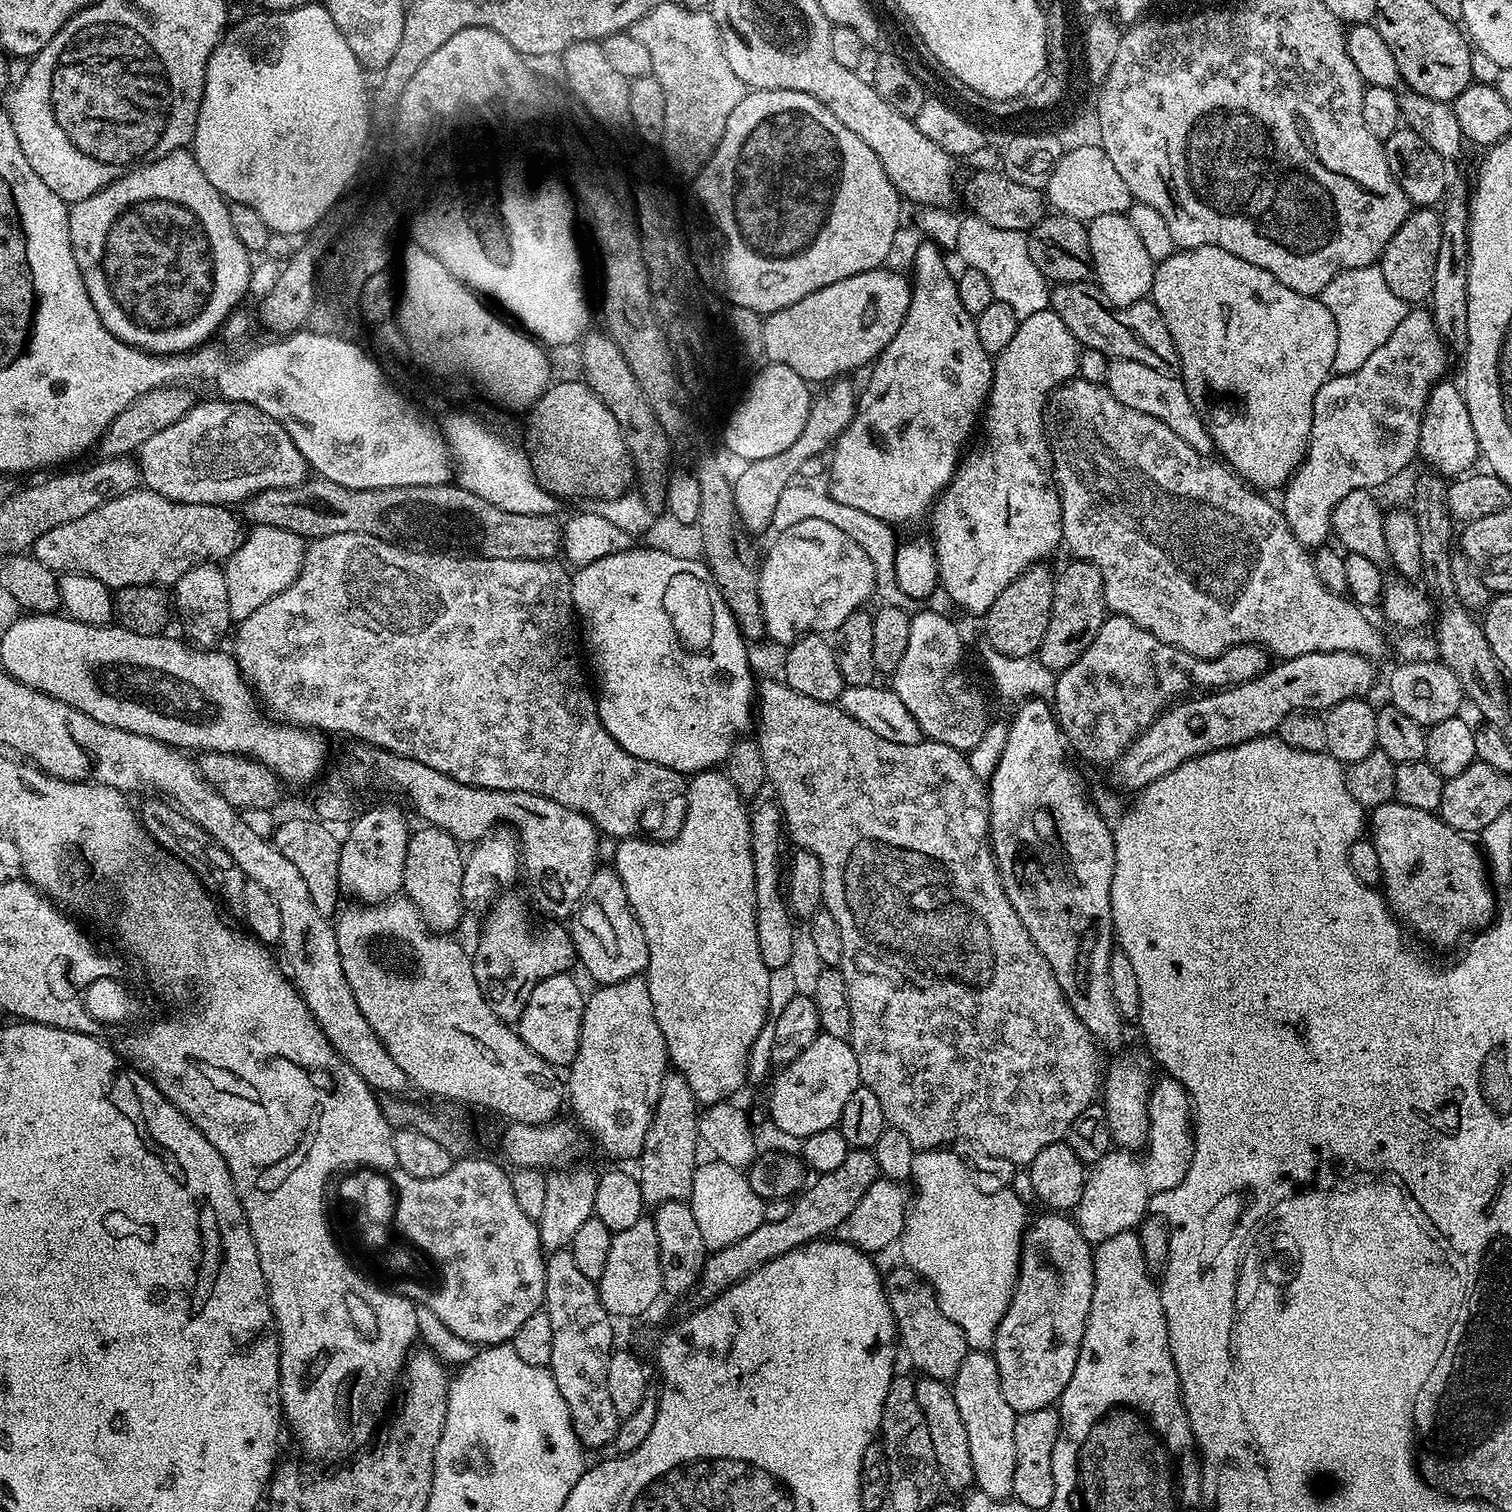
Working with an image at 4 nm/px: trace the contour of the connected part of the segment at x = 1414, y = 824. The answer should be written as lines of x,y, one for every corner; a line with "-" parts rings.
1395,802
1371,809
1370,832
1371,828
1370,839
1377,848
1378,859
1381,862
1383,895
1393,917
1405,929
1413,928
1422,939
1429,940
1440,948
1448,948
1451,944
1461,943
1460,932
1472,934
1492,923
1498,907
1496,908
1496,900
1492,897
1490,872
1481,849
1472,848
1471,842
1468,841
1471,839
1446,826
1436,812
1414,810
1414,806

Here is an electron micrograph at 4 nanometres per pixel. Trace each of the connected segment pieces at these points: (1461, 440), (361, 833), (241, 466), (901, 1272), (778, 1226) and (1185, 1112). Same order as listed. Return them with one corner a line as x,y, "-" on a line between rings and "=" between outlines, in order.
1449,382
1435,384
1430,390
1424,406
1424,417
1420,423
1419,459
1425,460
1429,469
1445,478
1459,478
1473,471
1472,463
1480,456
1478,438
1474,426
1470,426
1470,410
1466,410
1464,393
=
380,804
369,812
364,812
355,817
347,825
348,833
343,833
340,841
340,861
338,862
338,874
340,875
341,889
353,892
357,901
365,905
382,904
386,900
393,899
403,889
404,879
402,870
406,870
406,846
410,835
410,827
404,821
404,816
396,808
388,804
=
211,399
205,404
193,403
192,409
182,418
178,418
174,426
158,430
154,438
146,438
138,453
139,479
143,487
183,504
240,506
254,494
264,490
294,488
309,479
308,463
282,425
262,414
253,404
=
905,1266
894,1269
889,1276
887,1273
883,1281
903,1355
908,1355
917,1373
945,1382
953,1380
970,1349
962,1329
942,1312
935,1290
914,1269
=
852,1150
840,1166
829,1172
821,1172
807,1190
801,1191
792,1200
792,1209
782,1222
770,1222
758,1226
758,1230
746,1234
734,1246
726,1246
722,1250
711,1253
700,1275
698,1293
700,1300
707,1302
725,1292
731,1284
737,1284
743,1276
749,1276
754,1270
761,1268
766,1262
778,1258
795,1248
802,1248
811,1240
819,1240
835,1233
836,1228
846,1222
850,1210
862,1202
862,1194
870,1190
872,1183
878,1179
880,1171
878,1162
872,1157
871,1151
=
1164,1074
1153,1083
1148,1092
1148,1139
1146,1151
1137,1154
1132,1150
1113,1150
1106,1153
1091,1169
1090,1176
1096,1180
1148,1180
1148,1196
1166,1190
1174,1190
1182,1178
1186,1178
1186,1170
1190,1170
1190,1162
1194,1154
1194,1121
1192,1118
1192,1100
1188,1091
1170,1075

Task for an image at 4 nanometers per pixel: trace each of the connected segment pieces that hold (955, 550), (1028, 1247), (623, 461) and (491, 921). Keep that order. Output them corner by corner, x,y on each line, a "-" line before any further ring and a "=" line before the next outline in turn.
1046,307
1040,313
1030,314
1029,317
1021,319
1018,330
1014,334
1014,339
1006,345
1006,350
1002,350
1000,355
995,357
994,371
992,374
992,388
988,392
986,407
982,413
982,432
984,428
984,440
988,443
988,448
976,448
972,453
961,459
956,466
956,472
952,476
952,481
948,483
947,488
940,493
939,500
936,501
930,512
930,521
932,520
932,533
930,539
936,549
936,561
940,567
939,587
944,588
943,595
947,597
953,605
956,604
964,612
977,612
983,614
994,606
994,598
1014,582
1027,568
1039,565
1052,551
1061,547
1064,535
1062,534
1062,506
1060,505
1060,491
1056,488
1056,480
1052,477
1052,451
1048,448
1048,433
1046,431
1046,409
1048,398
1060,387
1061,384
1067,384
1069,380
1077,375
1080,366
1080,354
1082,348
1077,344
1074,334
1066,330
1066,322
1058,318
1058,314
1052,311
1051,307
=
1064,1214
1044,1215
1048,1216
1040,1216
1036,1221
1033,1219
1024,1230
1016,1288
997,1328
994,1345
1002,1398
1010,1402
1017,1414
1051,1408
1059,1401
1078,1362
1078,1350
1082,1346
1094,1294
1093,1245
1081,1234
1075,1219
1067,1220
1069,1217
=
583,379
560,380
548,385
548,389
527,409
528,425
524,428
523,447
526,449
528,464
537,484
551,496
563,498
573,496
576,500
616,500
634,480
632,460
618,430
618,422
610,410
588,389
=
502,900
487,913
488,921
480,932
472,965
474,978
478,978
478,986
490,1010
494,1010
499,1020
516,1022
519,1021
534,986
538,986
540,980
550,978
556,972
567,973
571,969
568,967
574,964
574,949
571,935
565,929
564,932
560,929
563,927
548,926
552,928
535,936
528,929
519,906

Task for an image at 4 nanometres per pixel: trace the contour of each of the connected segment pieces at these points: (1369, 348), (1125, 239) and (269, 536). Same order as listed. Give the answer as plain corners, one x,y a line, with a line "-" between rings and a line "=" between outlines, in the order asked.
1379,266
1339,272
1324,288
1322,299
1330,314
1334,314
1334,326
1338,326
1338,350
1334,354
1337,373
1356,372
1358,366
1362,366
1362,362
1394,334
1398,322
1402,322
1410,311
1409,305
1386,286
1386,278
1382,278
=
1101,214
1098,218
1087,221
1088,241
1092,255
1092,271
1098,291
1107,303
1117,310
1125,310
1131,304
1147,297
1152,290
1156,264
1146,254
1140,235
1134,230
1127,214
=
256,526
249,531
243,542
227,561
224,577
226,594
230,594
230,614
233,621
250,618
258,606
266,606
270,598
282,594
298,578
304,561
305,537
290,530
278,530
274,526

